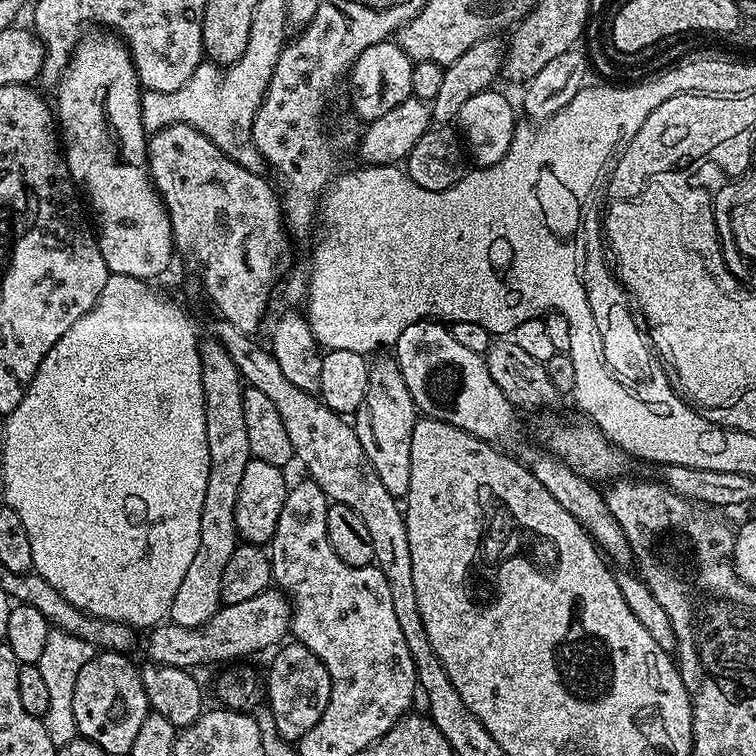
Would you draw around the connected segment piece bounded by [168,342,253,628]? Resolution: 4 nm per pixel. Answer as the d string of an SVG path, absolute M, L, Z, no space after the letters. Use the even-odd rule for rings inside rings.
M219 342L200 344L200 365L202 366L202 390L204 391L204 409L206 410L206 446L210 450L210 474L206 478L206 498L202 498L202 530L198 538L198 551L190 561L190 570L182 577L178 586L178 594L174 594L174 602L170 606L168 616L171 623L183 628L197 628L205 624L220 609L220 591L222 590L222 574L226 570L226 562L230 562L230 554L234 554L238 537L234 522L234 506L238 503L238 486L242 486L242 473L250 463L250 438L246 431L246 410L244 409L244 377L240 375L238 366L234 366L234 358Z

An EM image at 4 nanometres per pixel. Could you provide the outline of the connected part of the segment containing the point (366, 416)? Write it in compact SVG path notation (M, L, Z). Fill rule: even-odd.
M373 359L368 369L364 404L354 413L354 427L358 434L358 442L362 442L362 450L366 450L366 458L370 458L370 466L374 466L382 486L386 486L386 490L390 490L390 494L397 498L407 497L410 490L410 438L414 434L417 419L416 403L406 387L406 378L402 378L402 370L397 366L395 359Z

